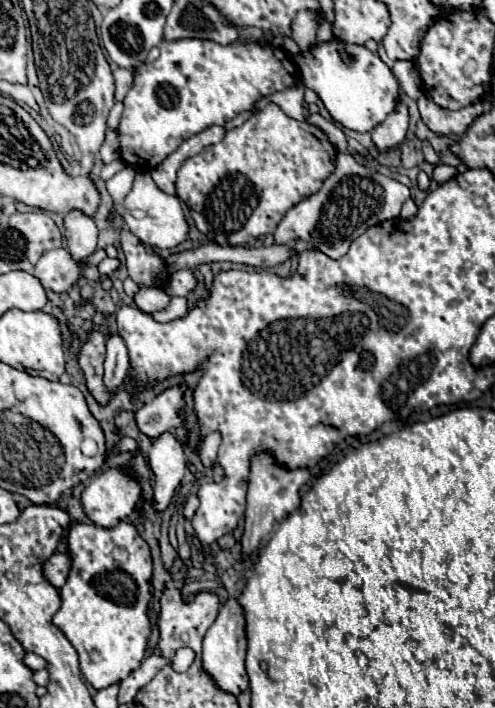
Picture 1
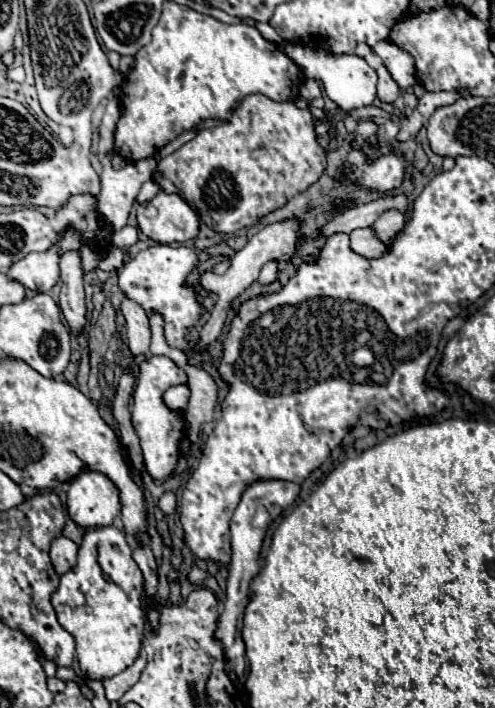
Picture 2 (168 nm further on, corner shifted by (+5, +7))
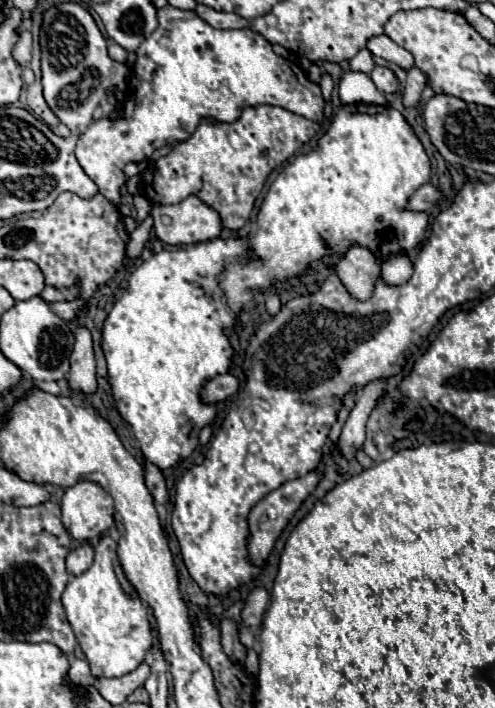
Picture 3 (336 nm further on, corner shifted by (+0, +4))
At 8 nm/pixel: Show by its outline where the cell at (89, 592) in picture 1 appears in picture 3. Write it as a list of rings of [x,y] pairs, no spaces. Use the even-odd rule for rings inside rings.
[[[103,536],[95,546],[95,560],[91,568],[73,576],[63,592],[63,606],[67,620],[87,656],[93,676],[125,676],[133,672],[151,650],[153,636],[147,620],[145,604],[133,594],[131,584],[125,580],[117,564],[117,542]]]

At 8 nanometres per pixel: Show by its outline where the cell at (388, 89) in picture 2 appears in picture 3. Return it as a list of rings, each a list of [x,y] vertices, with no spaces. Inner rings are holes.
[[[375,66],[373,72],[369,74],[369,78],[385,94],[391,94],[391,92],[397,92],[399,90],[399,82],[397,82],[395,74],[389,68],[385,68],[385,66]]]

